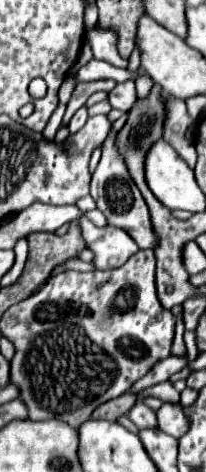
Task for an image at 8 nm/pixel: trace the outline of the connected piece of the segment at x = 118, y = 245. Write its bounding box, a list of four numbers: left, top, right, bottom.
[76,217,138,269]

